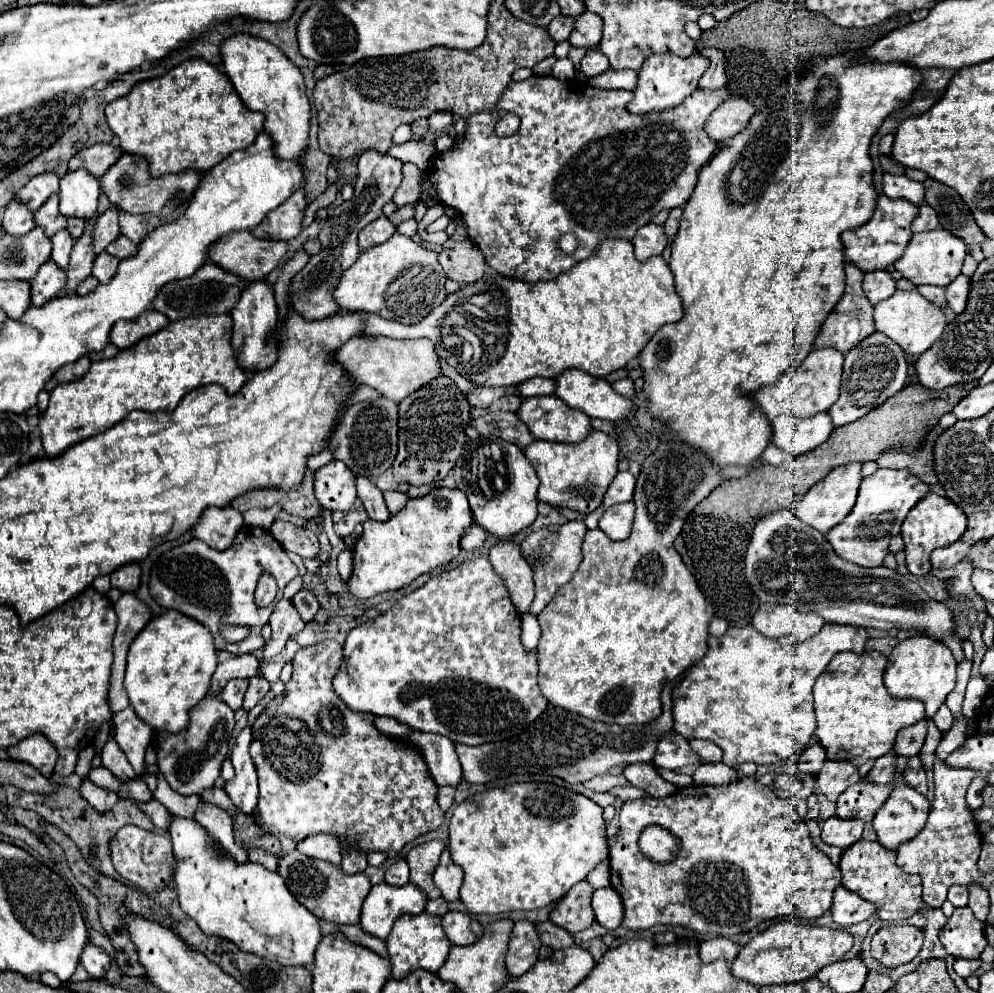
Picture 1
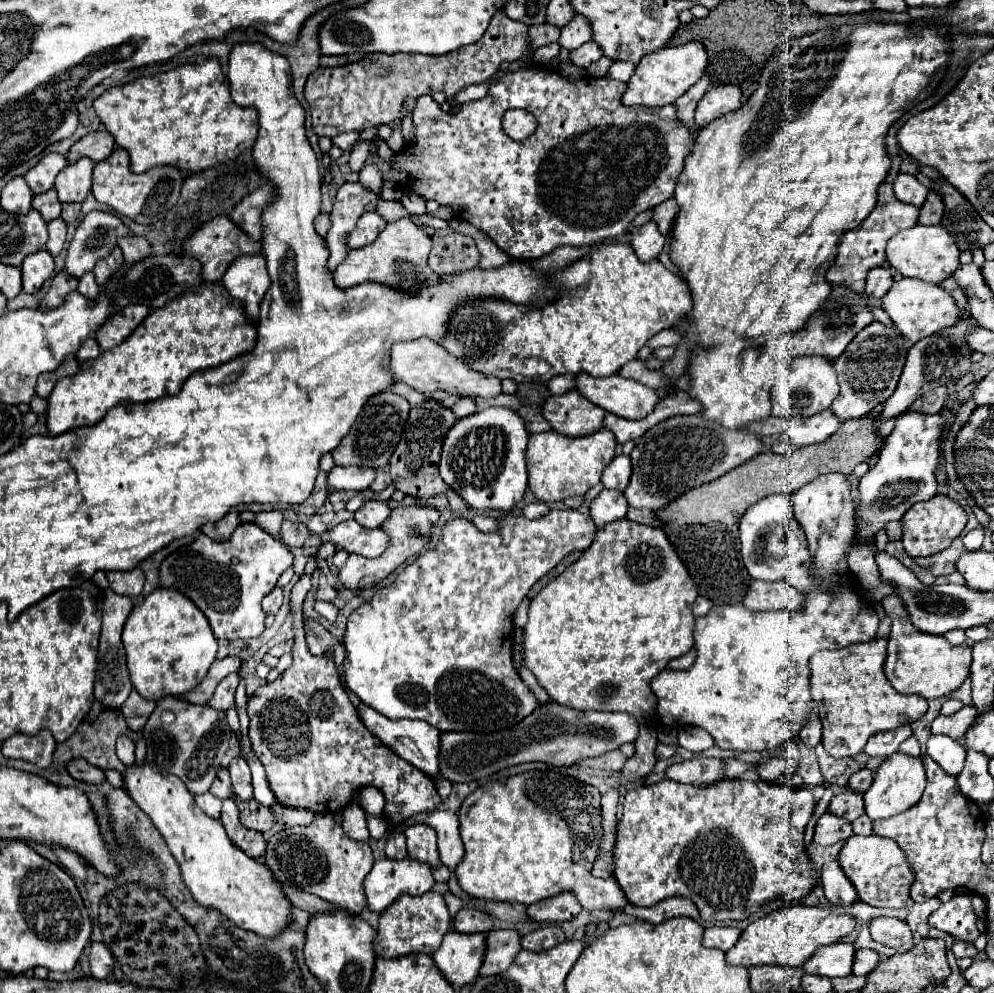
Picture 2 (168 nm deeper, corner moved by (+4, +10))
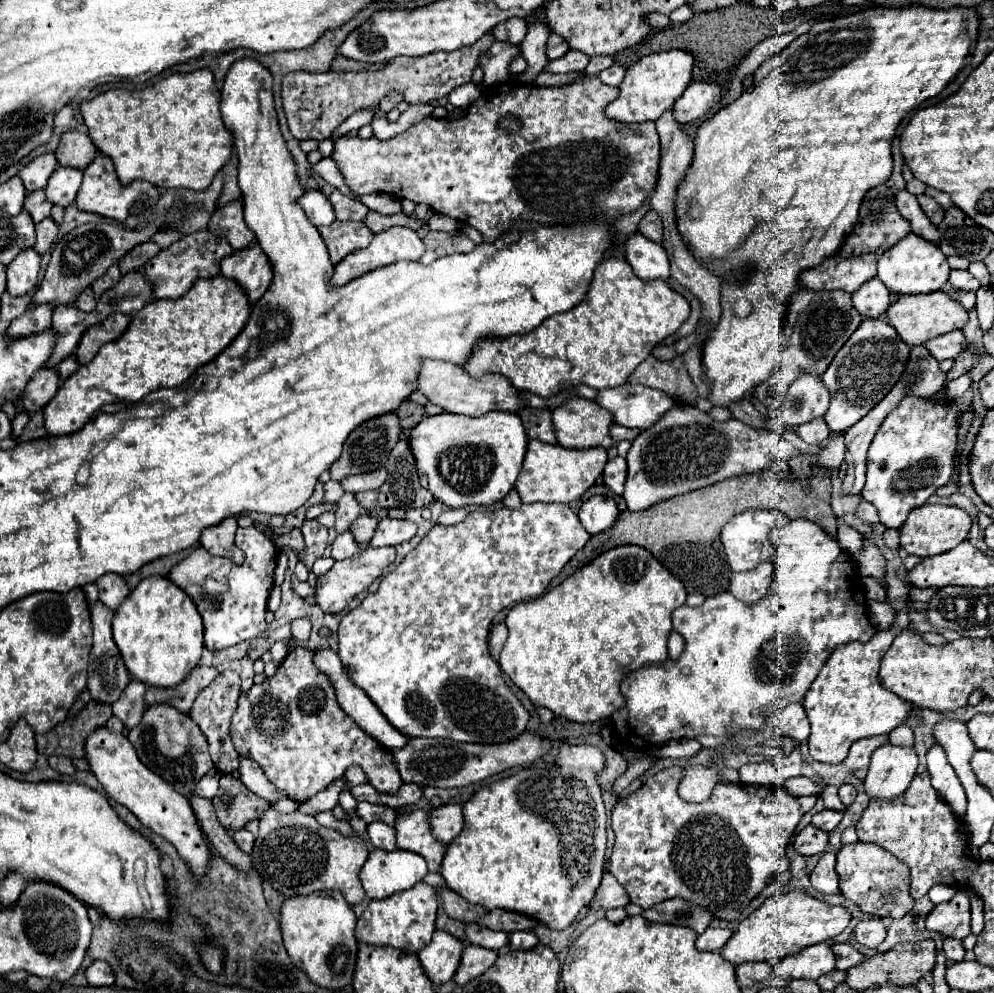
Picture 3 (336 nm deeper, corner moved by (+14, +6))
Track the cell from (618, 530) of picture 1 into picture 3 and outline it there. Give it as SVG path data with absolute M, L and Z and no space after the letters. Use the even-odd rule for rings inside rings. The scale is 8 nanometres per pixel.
M599 494L585 500L579 510L579 520L591 534L599 534L611 528L617 516L619 516L619 510L615 500L611 496L599 496Z

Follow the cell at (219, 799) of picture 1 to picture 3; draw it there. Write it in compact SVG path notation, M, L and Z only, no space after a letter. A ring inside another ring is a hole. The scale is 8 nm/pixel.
M241 828L241 830L235 830L231 836L233 836L233 840L237 842L237 846L239 846L239 848L241 848L245 854L251 854L251 848L253 848L255 836L253 836L249 830Z

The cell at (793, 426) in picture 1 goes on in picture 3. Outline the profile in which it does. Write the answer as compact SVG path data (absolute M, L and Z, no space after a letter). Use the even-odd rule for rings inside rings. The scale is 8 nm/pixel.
M811 420L809 424L797 426L797 436L801 436L807 444L821 444L829 436L829 428L825 420Z

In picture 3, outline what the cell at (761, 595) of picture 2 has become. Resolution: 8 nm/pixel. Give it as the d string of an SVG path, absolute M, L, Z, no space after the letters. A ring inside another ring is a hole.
M765 560L753 568L753 572L733 572L729 578L729 590L739 600L751 604L761 600L771 584L773 578L773 562Z

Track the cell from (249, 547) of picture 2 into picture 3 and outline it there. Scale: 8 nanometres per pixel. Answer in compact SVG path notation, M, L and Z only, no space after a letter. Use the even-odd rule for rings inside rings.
M255 526L237 528L235 544L245 554L243 564L233 564L229 558L213 556L205 548L197 546L185 560L173 566L169 574L169 578L179 588L183 588L197 604L205 624L205 646L209 650L229 648L243 640L257 638L267 630L265 612L267 612L267 598L273 588L277 548Z

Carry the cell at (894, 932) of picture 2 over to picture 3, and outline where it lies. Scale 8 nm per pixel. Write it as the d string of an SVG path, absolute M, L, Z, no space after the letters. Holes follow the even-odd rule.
M861 920L857 926L855 926L855 940L863 946L869 946L869 948L877 948L885 936L887 936L887 930L883 926L881 920Z

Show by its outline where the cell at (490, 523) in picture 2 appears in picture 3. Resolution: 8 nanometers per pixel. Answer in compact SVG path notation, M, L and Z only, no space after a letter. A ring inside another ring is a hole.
M461 508L461 510L447 510L447 512L443 512L439 516L437 524L441 524L441 526L453 526L453 524L459 524L461 520L465 520L465 516L467 516L465 508Z

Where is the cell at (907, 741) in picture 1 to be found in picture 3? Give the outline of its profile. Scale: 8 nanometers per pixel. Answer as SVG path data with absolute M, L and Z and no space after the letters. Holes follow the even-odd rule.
M871 736L871 738L865 738L865 740L857 740L857 744L853 744L853 748L849 750L849 756L845 758L843 764L851 772L859 770L859 768L867 768L873 750L879 748L881 744L887 744L887 742L889 742L887 736Z

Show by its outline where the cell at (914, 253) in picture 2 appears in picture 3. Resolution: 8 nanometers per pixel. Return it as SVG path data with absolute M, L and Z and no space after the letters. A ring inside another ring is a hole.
M909 234L905 240L889 248L881 260L877 262L877 278L889 288L889 292L897 296L907 296L907 294L929 294L937 292L943 288L943 284L949 278L949 264L947 256L941 252L941 248L933 242L923 240L917 234Z

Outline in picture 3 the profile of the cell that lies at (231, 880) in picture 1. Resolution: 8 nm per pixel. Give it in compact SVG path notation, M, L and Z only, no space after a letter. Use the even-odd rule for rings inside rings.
M107 726L91 732L85 740L85 760L89 762L91 772L109 794L109 798L113 798L117 804L127 806L141 820L143 826L149 826L155 834L169 840L177 848L177 852L189 862L195 876L207 872L209 844L199 830L189 800L169 788L169 784L165 784L165 780L161 780L157 774L149 772L149 768L139 762L133 744L129 744L129 740L121 732L113 732Z

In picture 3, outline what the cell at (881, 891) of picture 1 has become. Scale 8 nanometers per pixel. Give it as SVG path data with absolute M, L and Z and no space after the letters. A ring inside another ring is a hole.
M857 842L841 846L837 854L837 874L839 874L839 892L851 902L855 902L869 916L903 918L913 908L913 898L909 894L911 874L907 864L903 864L877 844Z

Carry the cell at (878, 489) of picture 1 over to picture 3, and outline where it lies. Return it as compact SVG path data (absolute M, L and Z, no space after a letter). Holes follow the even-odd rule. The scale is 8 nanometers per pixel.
M907 394L897 408L885 416L867 452L867 484L861 492L861 496L877 508L883 524L901 528L911 510L923 506L937 488L951 480L959 418L967 410L973 410L973 404L959 406L955 402L935 402L933 398Z

